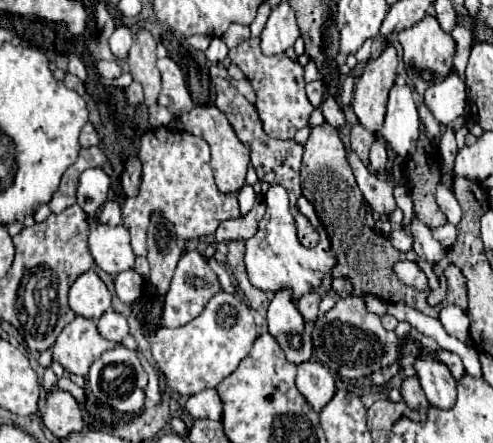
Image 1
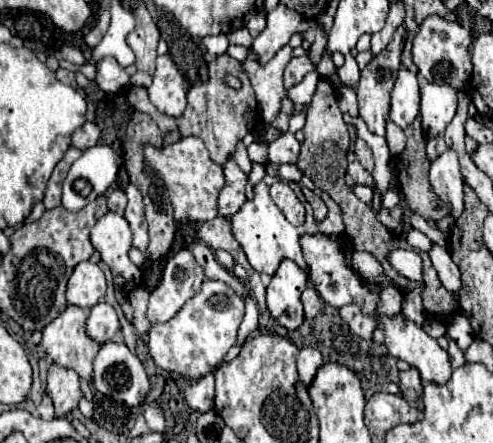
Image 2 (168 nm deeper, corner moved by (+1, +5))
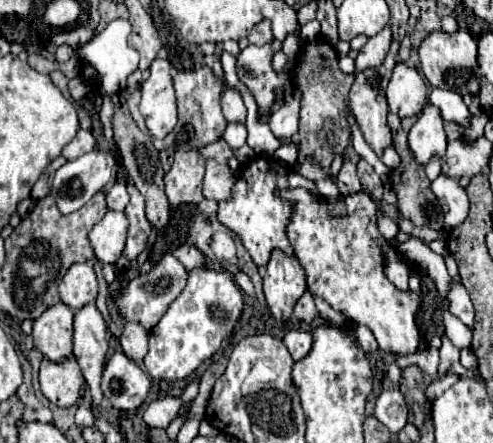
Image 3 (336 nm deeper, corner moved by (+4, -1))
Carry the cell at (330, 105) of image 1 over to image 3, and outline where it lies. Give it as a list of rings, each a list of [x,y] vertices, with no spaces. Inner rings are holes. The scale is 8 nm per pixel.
[[[378,213],[378,227],[380,227],[382,235],[386,235],[386,239],[394,239],[398,233],[398,227],[390,219],[384,219],[382,213]]]

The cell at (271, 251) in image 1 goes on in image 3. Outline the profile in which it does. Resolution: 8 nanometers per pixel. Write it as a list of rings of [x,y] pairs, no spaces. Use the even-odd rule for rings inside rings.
[[[262,155],[240,165],[238,179],[232,187],[232,197],[228,201],[218,203],[218,221],[242,239],[242,245],[252,255],[254,263],[258,263],[258,267],[264,267],[268,263],[272,249],[282,249],[286,251],[286,255],[292,253],[292,247],[286,239],[290,207],[286,207],[286,203],[282,203],[282,199],[274,195],[274,187],[310,187],[310,191],[318,193],[312,181],[308,181],[294,169],[284,167],[274,157]]]

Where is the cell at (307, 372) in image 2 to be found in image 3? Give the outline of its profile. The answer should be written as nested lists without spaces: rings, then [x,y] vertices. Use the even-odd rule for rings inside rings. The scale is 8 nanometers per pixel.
[[[290,329],[284,335],[284,345],[288,347],[292,359],[302,359],[302,355],[306,355],[306,351],[310,351],[310,343],[312,343],[312,335],[308,331],[300,331],[300,329]]]

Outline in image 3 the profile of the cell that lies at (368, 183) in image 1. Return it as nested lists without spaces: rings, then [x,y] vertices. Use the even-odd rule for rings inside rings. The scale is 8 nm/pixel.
[[[344,161],[340,173],[336,175],[336,185],[340,189],[340,193],[354,193],[354,191],[360,191],[360,181],[358,181],[358,175],[356,175],[356,165],[350,163],[350,161]]]

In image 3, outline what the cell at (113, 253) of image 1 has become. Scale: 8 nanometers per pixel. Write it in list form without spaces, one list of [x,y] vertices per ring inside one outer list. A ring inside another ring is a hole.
[[[108,211],[88,233],[92,249],[100,263],[116,263],[126,243],[128,219],[124,211]]]

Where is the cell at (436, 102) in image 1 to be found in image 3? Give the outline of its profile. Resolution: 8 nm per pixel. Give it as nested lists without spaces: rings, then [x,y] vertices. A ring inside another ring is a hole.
[[[428,105],[418,117],[418,121],[412,125],[408,133],[408,147],[420,165],[426,165],[434,157],[444,157],[446,153],[444,121],[438,115],[438,111],[434,111],[434,107]]]

